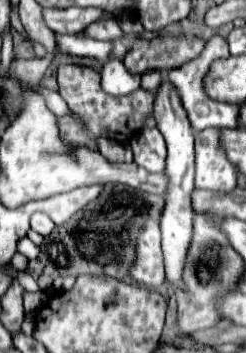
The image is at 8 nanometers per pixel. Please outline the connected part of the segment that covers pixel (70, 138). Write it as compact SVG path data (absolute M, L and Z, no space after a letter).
M71 63L57 67L59 93L71 109L71 115L65 115L59 119L59 137L71 151L75 147L87 147L87 149L99 151L97 141L101 137L129 143L131 137L135 137L143 129L143 121L153 113L151 91L145 91L143 87L139 87L139 91L133 91L131 95L113 97L103 91L99 83L99 75L101 73L91 67L81 67L81 65L71 65Z

